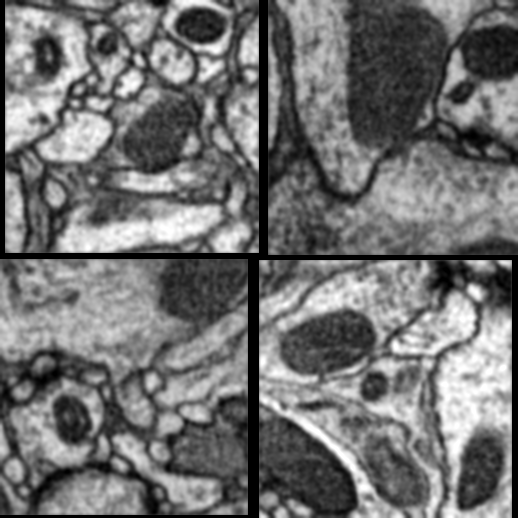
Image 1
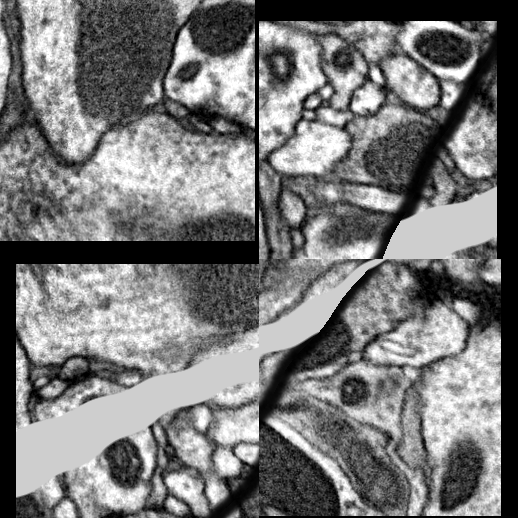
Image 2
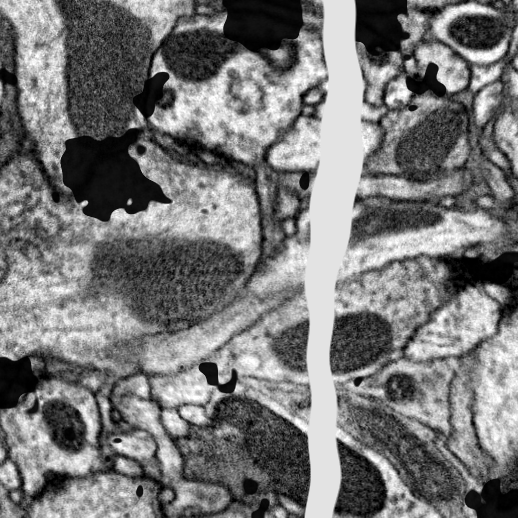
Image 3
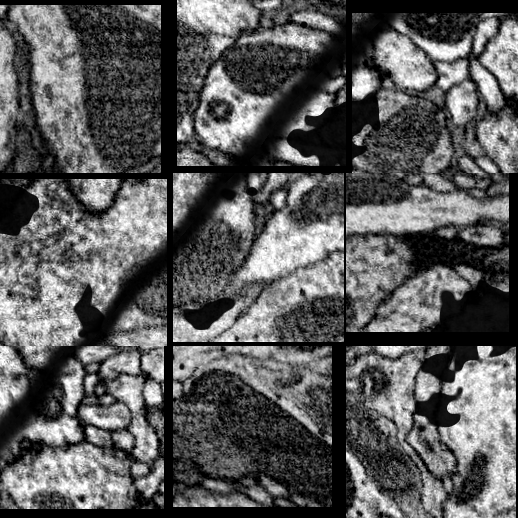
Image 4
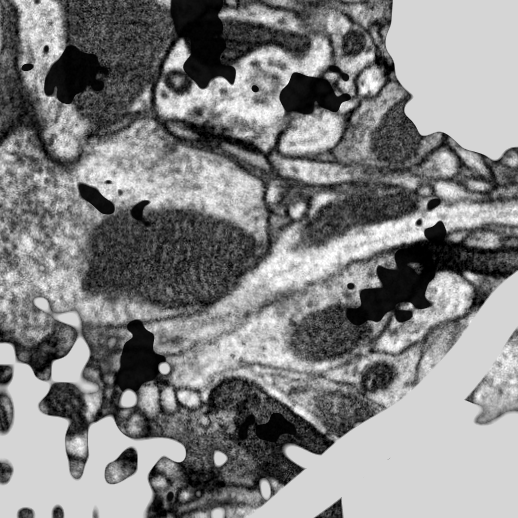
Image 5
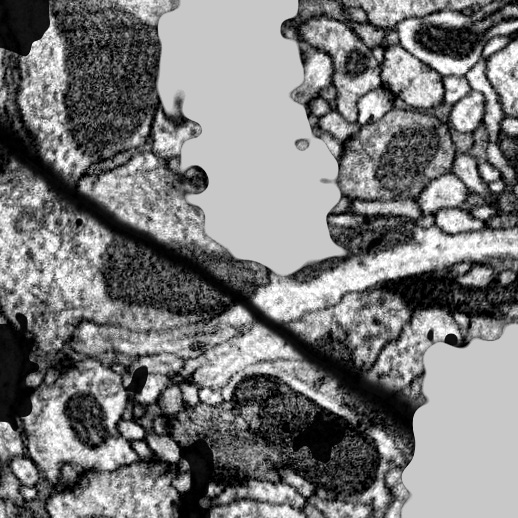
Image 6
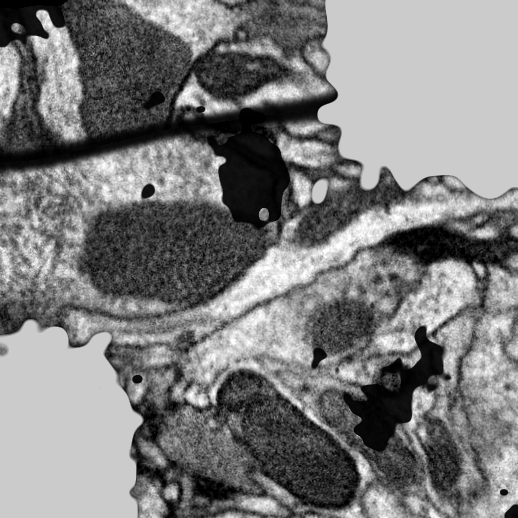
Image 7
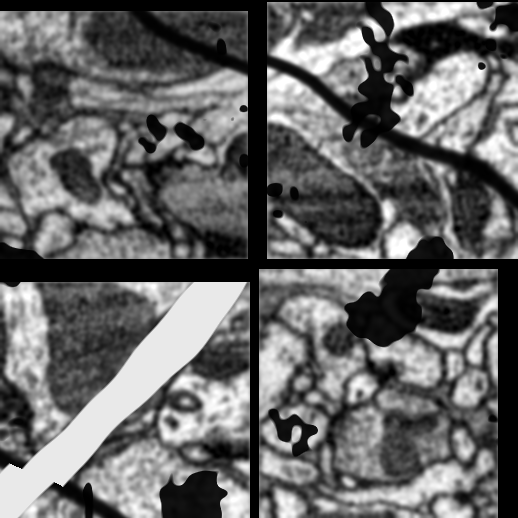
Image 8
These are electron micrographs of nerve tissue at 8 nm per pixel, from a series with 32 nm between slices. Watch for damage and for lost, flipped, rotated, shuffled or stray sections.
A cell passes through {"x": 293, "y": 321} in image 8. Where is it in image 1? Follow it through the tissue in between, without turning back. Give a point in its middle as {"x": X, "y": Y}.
{"x": 109, "y": 51}

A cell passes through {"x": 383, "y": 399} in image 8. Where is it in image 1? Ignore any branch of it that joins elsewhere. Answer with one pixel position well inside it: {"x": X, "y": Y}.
{"x": 151, "y": 133}

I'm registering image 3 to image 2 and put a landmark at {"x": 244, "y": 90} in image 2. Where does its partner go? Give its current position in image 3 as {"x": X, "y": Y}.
{"x": 224, "y": 120}

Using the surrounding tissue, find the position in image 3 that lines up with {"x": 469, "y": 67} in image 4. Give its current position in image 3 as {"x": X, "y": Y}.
{"x": 502, "y": 70}

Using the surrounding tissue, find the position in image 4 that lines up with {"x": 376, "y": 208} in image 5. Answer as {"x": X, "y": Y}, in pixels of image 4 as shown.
{"x": 356, "y": 191}

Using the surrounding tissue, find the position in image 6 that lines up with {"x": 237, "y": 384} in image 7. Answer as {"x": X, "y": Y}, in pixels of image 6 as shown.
{"x": 250, "y": 383}

